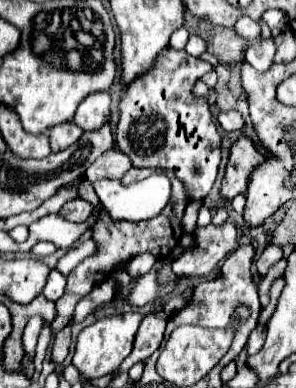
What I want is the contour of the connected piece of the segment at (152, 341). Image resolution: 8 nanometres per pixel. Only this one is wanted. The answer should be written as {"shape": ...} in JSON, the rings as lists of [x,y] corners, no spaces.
{"shape":[[[164,312],[144,316],[144,320],[142,320],[142,324],[138,328],[138,334],[136,334],[134,350],[124,360],[124,364],[118,368],[118,372],[128,372],[136,362],[152,356],[158,350],[162,338],[164,338],[166,322],[168,322],[168,316]]]}

